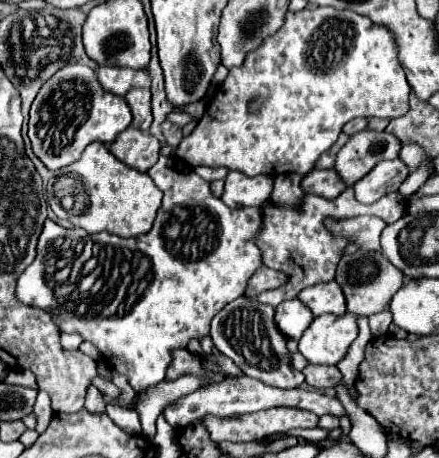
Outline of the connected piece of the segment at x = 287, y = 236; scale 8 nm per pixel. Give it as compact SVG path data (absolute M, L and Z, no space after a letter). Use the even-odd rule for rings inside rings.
M347 187L337 199L303 195L299 207L281 207L281 205L275 205L273 201L267 201L263 203L261 209L263 209L263 227L257 233L255 243L261 251L263 265L283 271L287 275L287 281L273 291L261 293L257 301L277 307L281 301L297 297L301 289L315 283L331 281L335 277L335 267L343 257L343 249L349 245L349 239L341 235L333 235L325 227L325 219L341 221L341 219L351 219L359 215L377 215L385 223L395 223L399 217L405 215L405 197L399 191L393 191L371 205L361 205L353 195L353 187Z

